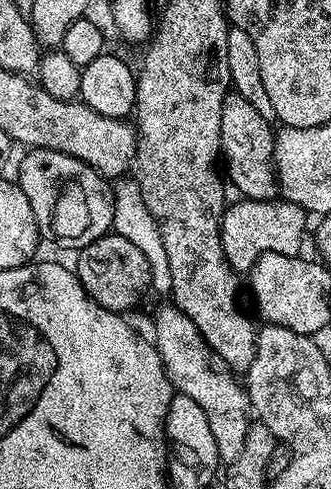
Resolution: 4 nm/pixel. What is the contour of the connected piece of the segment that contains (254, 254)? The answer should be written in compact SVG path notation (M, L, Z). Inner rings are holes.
M284 199L272 201L238 200L238 205L230 204L221 220L221 242L229 266L245 275L253 268L254 262L265 253L298 256L302 252L301 240L305 237L307 214L295 203Z

